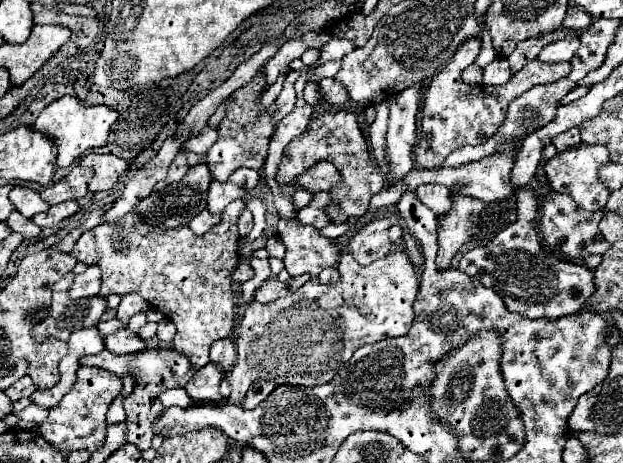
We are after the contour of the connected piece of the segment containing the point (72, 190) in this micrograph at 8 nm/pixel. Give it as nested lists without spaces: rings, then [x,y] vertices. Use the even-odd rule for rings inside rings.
[[[75,166],[65,178],[61,178],[57,184],[47,186],[41,190],[41,198],[49,204],[59,204],[65,200],[79,200],[87,194],[87,182],[93,176],[91,168]]]

